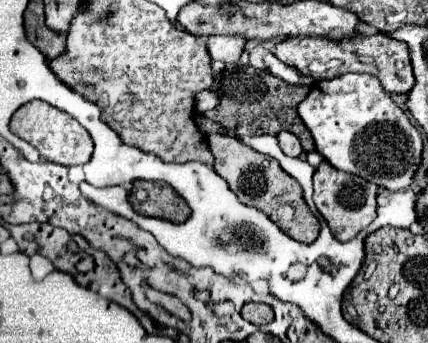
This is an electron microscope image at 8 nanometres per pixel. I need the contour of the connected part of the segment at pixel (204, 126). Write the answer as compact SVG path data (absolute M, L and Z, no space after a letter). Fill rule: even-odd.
M194 113L194 121L198 123L198 127L200 127L200 133L202 133L202 135L224 133L224 135L234 135L234 137L238 137L238 135L236 135L236 131L230 131L230 129L222 127L220 123L214 123L214 121L206 119L206 117L204 117L204 115L200 115L200 113Z

